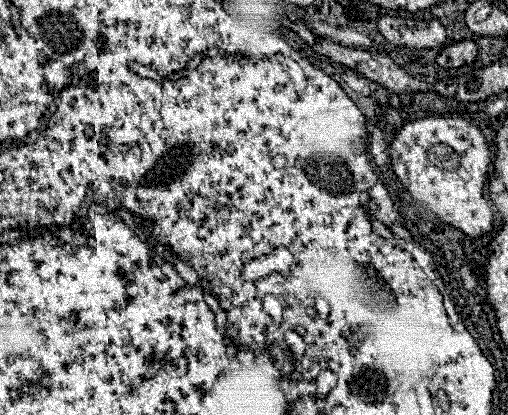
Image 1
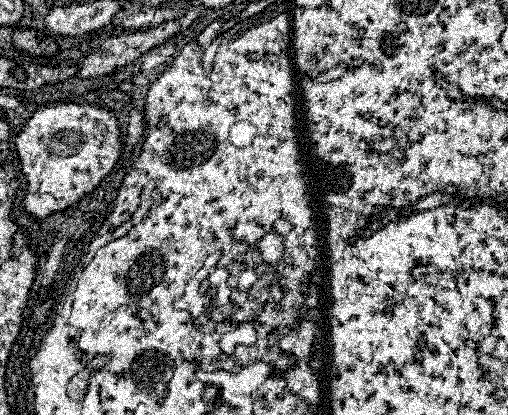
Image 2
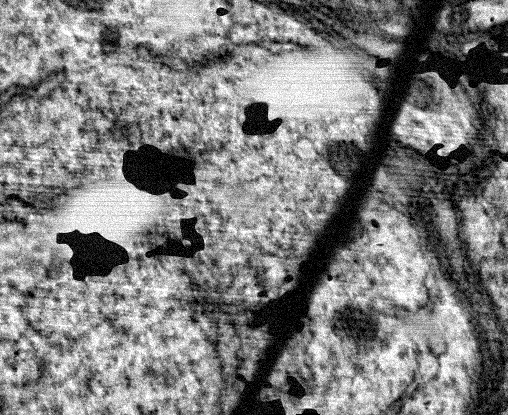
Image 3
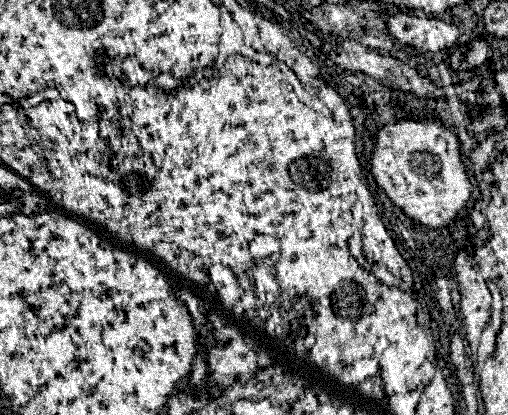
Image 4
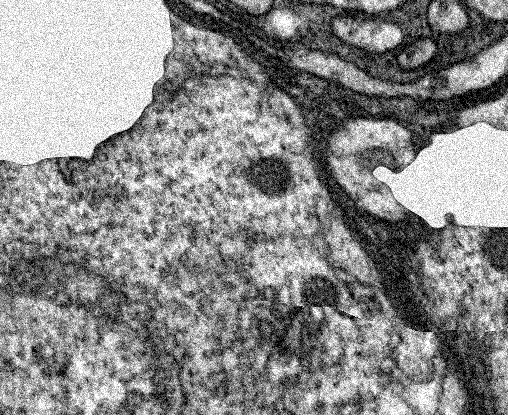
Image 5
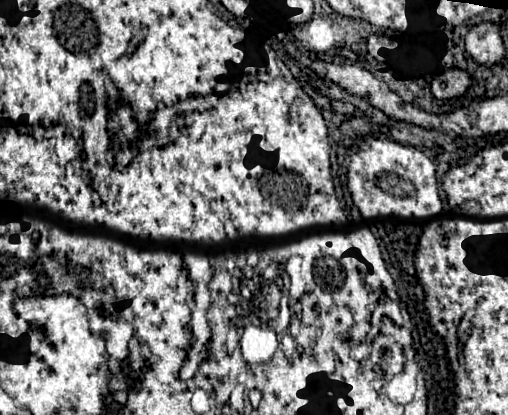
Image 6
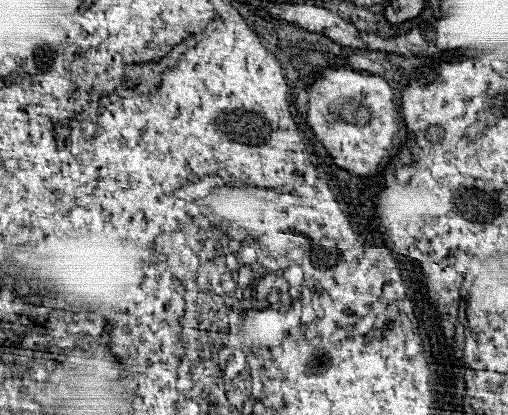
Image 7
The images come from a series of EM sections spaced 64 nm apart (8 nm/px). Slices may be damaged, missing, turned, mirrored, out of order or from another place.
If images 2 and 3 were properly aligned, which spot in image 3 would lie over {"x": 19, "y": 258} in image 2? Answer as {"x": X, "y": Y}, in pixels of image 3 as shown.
{"x": 484, "y": 209}

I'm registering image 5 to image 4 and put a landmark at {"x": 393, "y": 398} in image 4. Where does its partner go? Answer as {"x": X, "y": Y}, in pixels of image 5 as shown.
{"x": 411, "y": 387}

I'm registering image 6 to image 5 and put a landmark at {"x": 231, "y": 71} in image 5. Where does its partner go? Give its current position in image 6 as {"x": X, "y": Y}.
{"x": 263, "y": 77}

